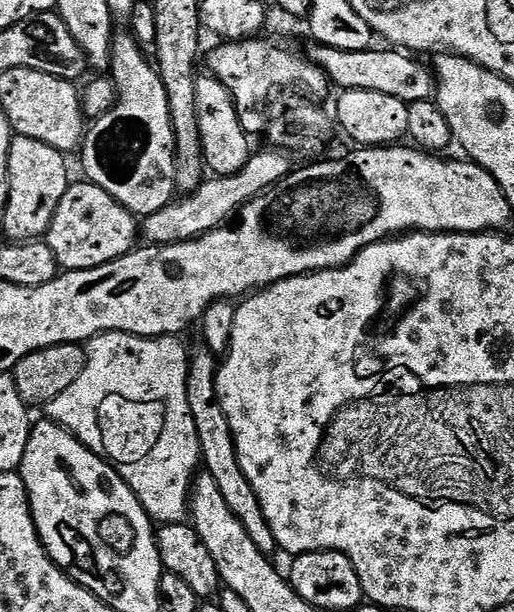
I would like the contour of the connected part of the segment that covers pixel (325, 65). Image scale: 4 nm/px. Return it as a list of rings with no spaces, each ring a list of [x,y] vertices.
[[[323,43],[313,48],[313,66],[322,70],[327,80],[338,86],[338,89],[376,89],[376,93],[388,93],[391,97],[400,97],[405,103],[415,103],[425,99],[434,99],[436,95],[436,80],[433,70],[422,63],[417,63],[417,58],[411,57],[402,49],[386,49],[390,51],[345,51],[332,49]]]

